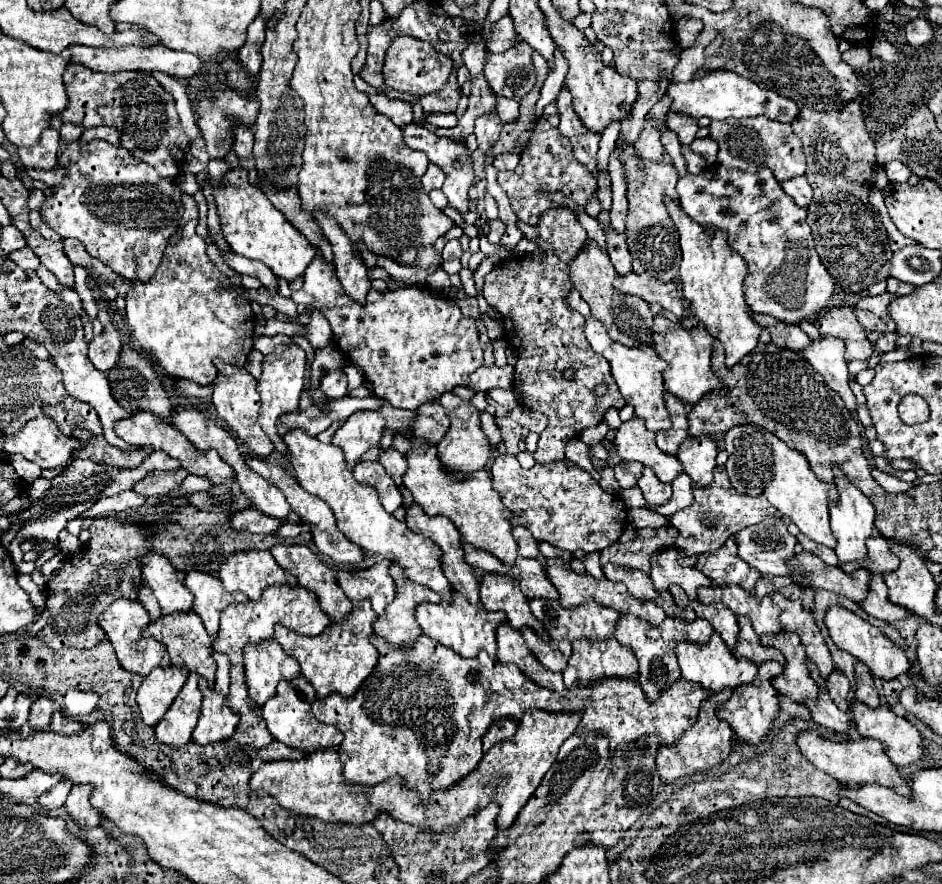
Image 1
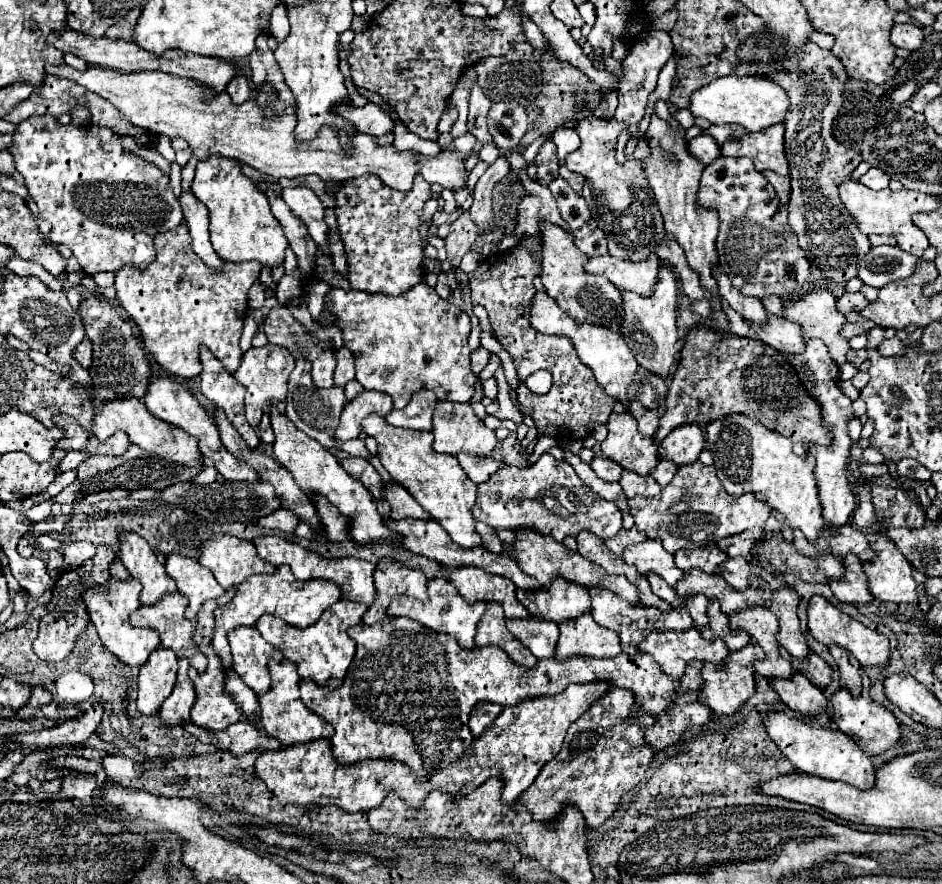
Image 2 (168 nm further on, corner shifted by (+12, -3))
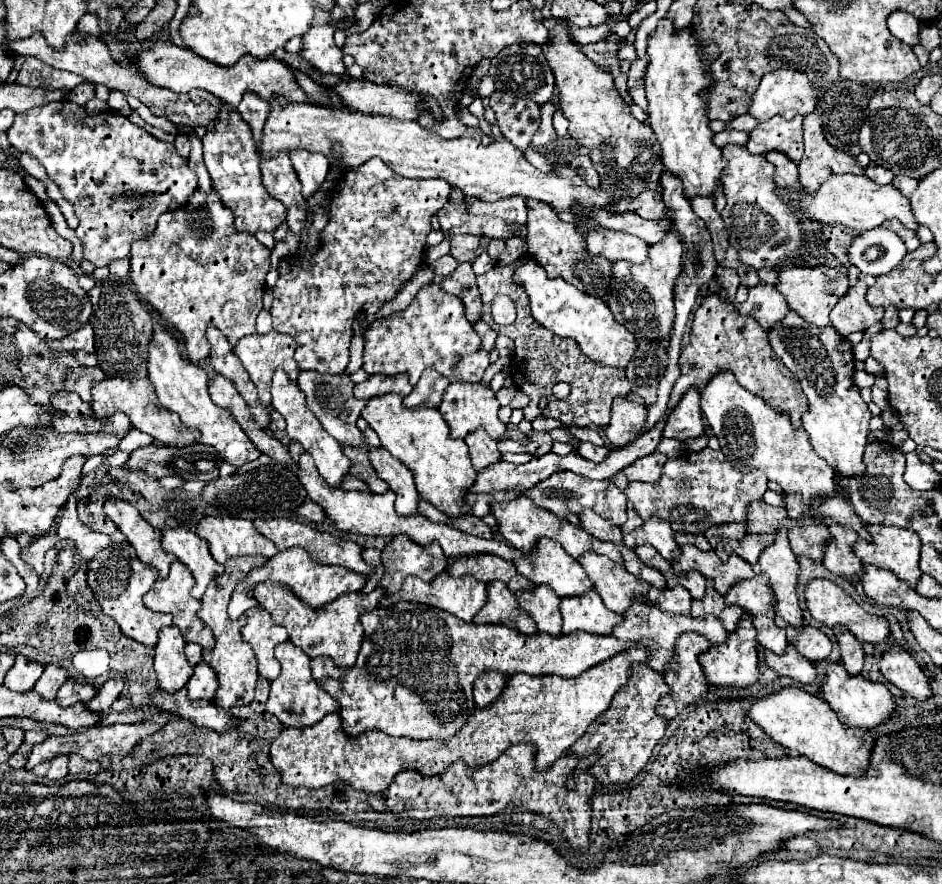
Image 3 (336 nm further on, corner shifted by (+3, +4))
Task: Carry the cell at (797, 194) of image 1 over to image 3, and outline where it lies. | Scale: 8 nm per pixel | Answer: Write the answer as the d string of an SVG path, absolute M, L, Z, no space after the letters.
M777 150L767 152L765 158L775 166L773 180L775 180L777 186L787 188L787 190L791 190L791 188L797 186L797 182L799 182L799 178L797 178L797 164L793 160L789 160L785 154L781 154Z

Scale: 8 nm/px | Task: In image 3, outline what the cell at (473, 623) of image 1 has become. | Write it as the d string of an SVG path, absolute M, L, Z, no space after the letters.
M441 572L429 582L425 582L425 580L417 578L417 576L407 576L403 580L403 588L399 590L399 596L403 600L409 600L409 602L421 602L421 604L429 604L429 606L441 608L441 610L461 618L463 622L471 622L473 614L477 614L477 610L481 610L481 606L485 604L487 586L483 582L477 582L477 578L471 578L471 576L453 578L447 572Z

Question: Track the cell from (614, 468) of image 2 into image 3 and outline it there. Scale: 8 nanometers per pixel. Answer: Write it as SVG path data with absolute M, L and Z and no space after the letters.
M581 442L581 444L575 448L575 452L577 452L579 456L583 456L585 460L591 460L591 462L601 462L601 460L605 460L605 456L609 454L609 450L607 450L605 446L595 446L595 444L591 444L591 442Z

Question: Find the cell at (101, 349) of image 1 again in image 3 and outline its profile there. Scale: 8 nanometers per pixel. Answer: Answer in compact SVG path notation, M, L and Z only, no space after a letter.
M85 324L81 330L61 338L61 340L53 340L49 342L49 346L53 346L55 350L85 350L85 352L93 352L93 328L89 324Z

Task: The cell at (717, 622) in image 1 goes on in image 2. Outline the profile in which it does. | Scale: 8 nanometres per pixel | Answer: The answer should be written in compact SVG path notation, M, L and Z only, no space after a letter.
M696 595L696 597L690 597L686 601L686 609L690 613L690 617L694 619L696 627L706 627L708 625L708 615L706 615L706 607L708 607L708 597L704 595Z

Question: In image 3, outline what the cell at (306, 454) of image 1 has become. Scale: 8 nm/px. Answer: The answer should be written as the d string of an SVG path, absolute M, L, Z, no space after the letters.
M277 368L275 374L273 374L271 394L273 394L271 406L285 418L285 422L287 422L287 434L289 434L295 442L303 444L305 452L309 452L309 454L313 456L315 466L319 468L319 474L321 474L331 486L337 486L337 488L339 488L339 486L341 486L341 480L349 474L351 460L343 454L339 442L337 442L333 436L329 436L329 432L321 426L321 422L319 422L319 420L313 416L313 412L307 408L307 404L305 404L305 394L301 392L299 384L293 382L283 368Z

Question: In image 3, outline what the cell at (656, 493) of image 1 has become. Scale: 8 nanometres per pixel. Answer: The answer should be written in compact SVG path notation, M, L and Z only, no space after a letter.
M655 450L649 456L643 456L639 460L635 460L631 466L627 466L623 472L627 476L627 480L639 480L639 482L657 482L657 478L661 476L663 464L665 464L667 456L661 454L659 450Z

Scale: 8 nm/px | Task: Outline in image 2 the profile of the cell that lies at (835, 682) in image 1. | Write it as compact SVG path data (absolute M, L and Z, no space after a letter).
M810 653L810 657L800 663L800 673L806 673L806 677L818 689L824 689L832 681L832 669L830 669L830 665L824 659L820 659L816 653Z

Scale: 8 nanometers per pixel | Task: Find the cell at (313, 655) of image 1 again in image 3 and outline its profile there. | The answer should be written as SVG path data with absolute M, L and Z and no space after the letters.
M273 580L257 584L253 594L255 594L255 600L273 614L273 620L289 630L289 640L297 648L301 648L309 658L331 656L333 662L337 662L337 666L353 666L353 662L357 660L357 652L361 648L361 638L363 638L363 626L359 622L359 614L373 610L379 604L383 590L375 588L371 594L347 592L321 608L307 606L303 600L299 600L293 594L291 588Z

